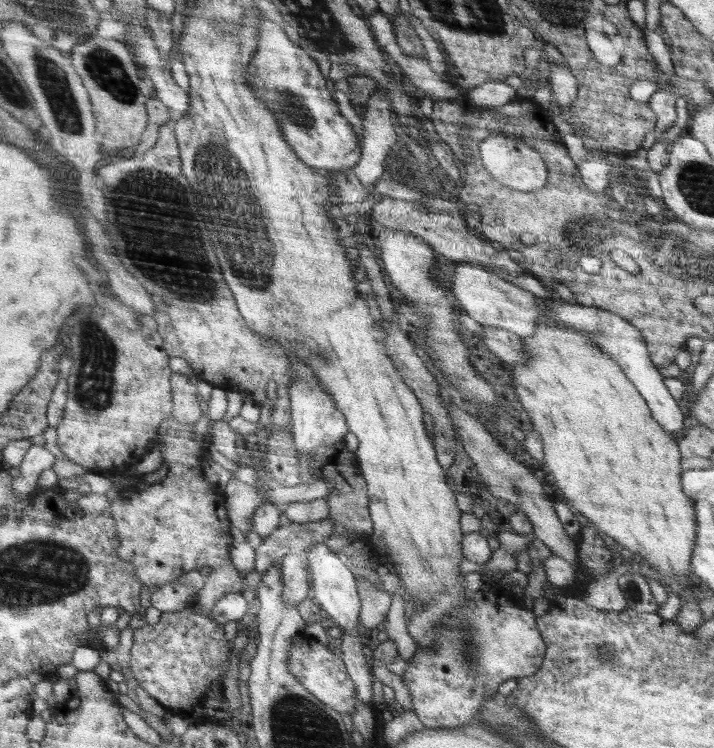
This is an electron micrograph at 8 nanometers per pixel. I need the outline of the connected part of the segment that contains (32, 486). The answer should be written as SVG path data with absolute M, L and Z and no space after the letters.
M34 446L26 456L19 471L16 472L12 487L18 499L32 497L39 491L38 482L44 470L52 469L58 458L44 446Z

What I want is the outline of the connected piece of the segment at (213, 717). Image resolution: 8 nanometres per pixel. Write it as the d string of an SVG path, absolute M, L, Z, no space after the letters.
M193 609L180 612L164 612L160 622L146 624L134 632L134 645L131 651L131 669L144 691L157 699L168 711L175 716L192 720L194 724L216 722L222 726L234 726L234 732L242 732L238 728L238 714L226 706L222 696L222 666L226 668L228 646L220 623L212 617L194 613Z

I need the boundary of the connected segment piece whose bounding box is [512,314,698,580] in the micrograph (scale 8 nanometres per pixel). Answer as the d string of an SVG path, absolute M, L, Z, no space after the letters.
M548 314L538 320L534 336L523 338L528 354L526 364L512 365L512 387L530 418L533 429L542 435L544 466L559 487L557 498L568 501L596 523L602 532L632 550L664 576L684 580L691 575L692 554L698 538L695 499L680 484L680 452L676 442L662 430L650 407L635 385L622 374L622 367L598 348L592 348L572 326L554 322Z

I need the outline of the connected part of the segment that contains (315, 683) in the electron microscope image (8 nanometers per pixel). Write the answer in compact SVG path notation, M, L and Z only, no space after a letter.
M303 632L295 636L291 648L291 664L289 664L292 674L296 676L307 688L308 692L320 699L320 702L331 706L334 710L352 716L354 710L354 684L350 680L351 676L346 674L346 668L336 654L332 654L328 648L324 648L318 640Z

